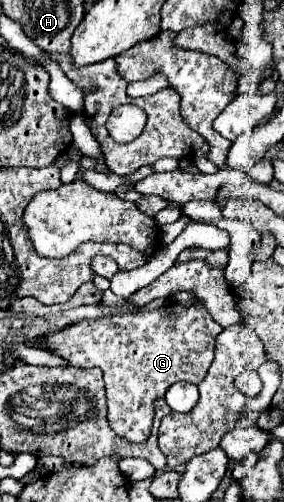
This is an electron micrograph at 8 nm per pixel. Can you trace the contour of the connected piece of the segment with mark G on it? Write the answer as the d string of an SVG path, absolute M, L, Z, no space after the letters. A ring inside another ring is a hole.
M168 301L160 309L140 311L140 313L118 313L114 317L104 317L96 321L80 321L68 325L58 333L46 335L42 351L48 351L60 359L66 359L74 367L100 367L106 373L106 395L108 395L108 421L116 435L128 439L130 443L144 443L150 437L155 415L154 401L162 397L170 385L178 381L188 381L198 385L212 363L216 337L222 327L210 317L204 303L198 301L190 307L182 307L176 301Z

